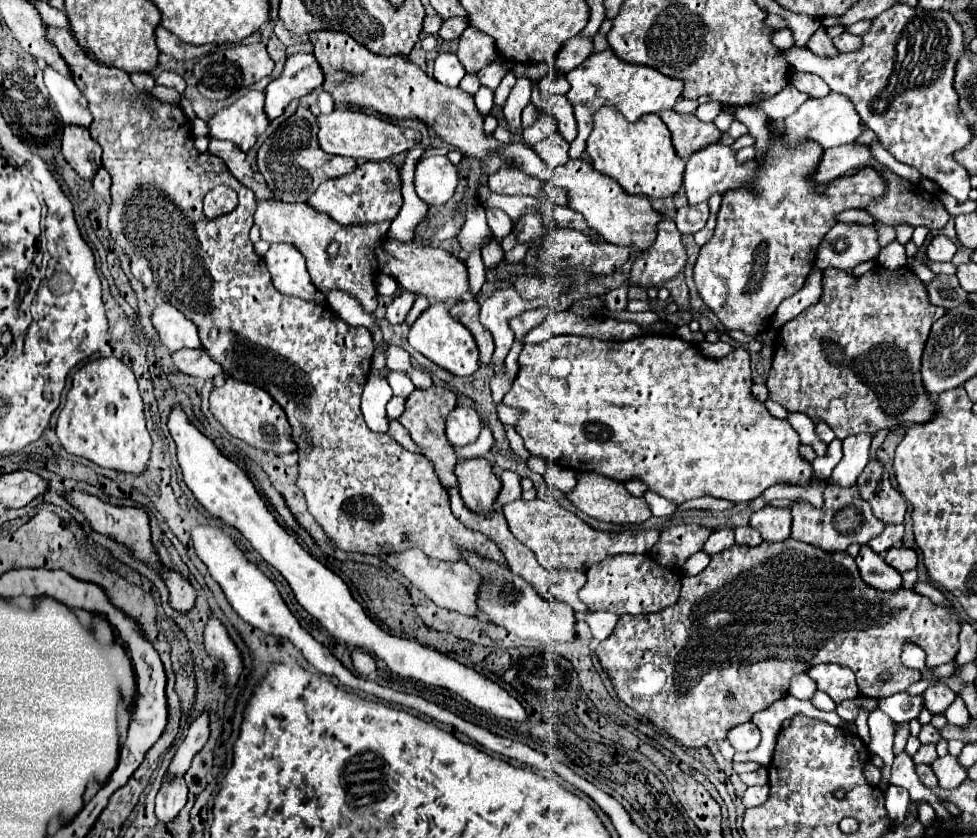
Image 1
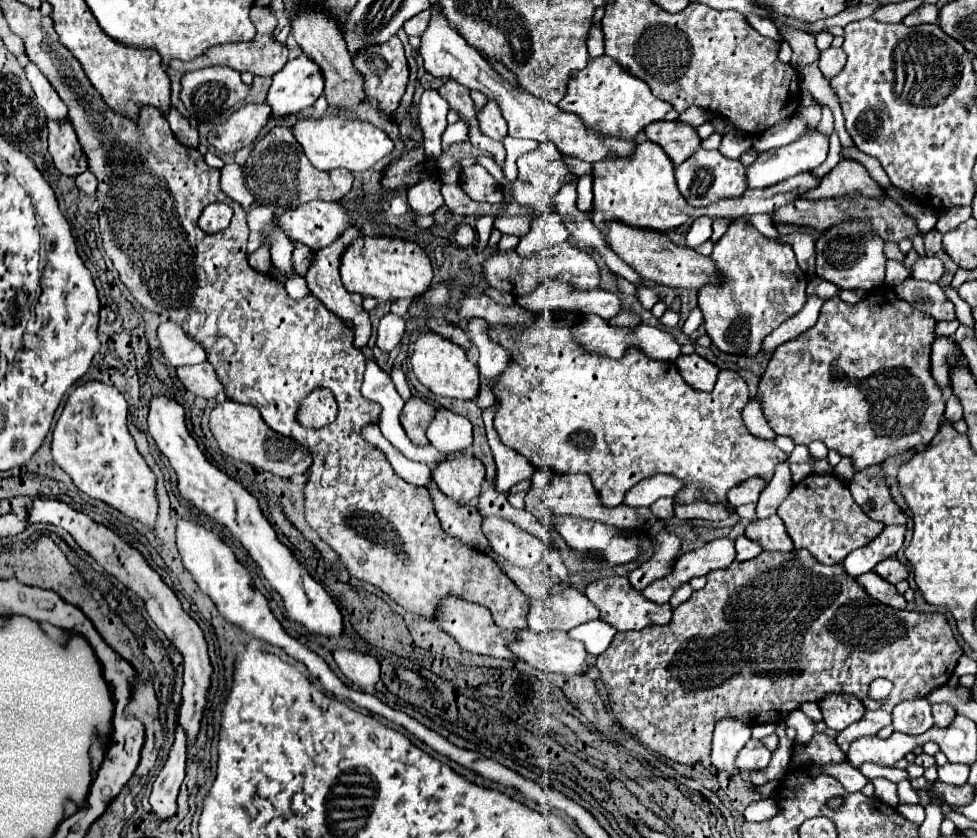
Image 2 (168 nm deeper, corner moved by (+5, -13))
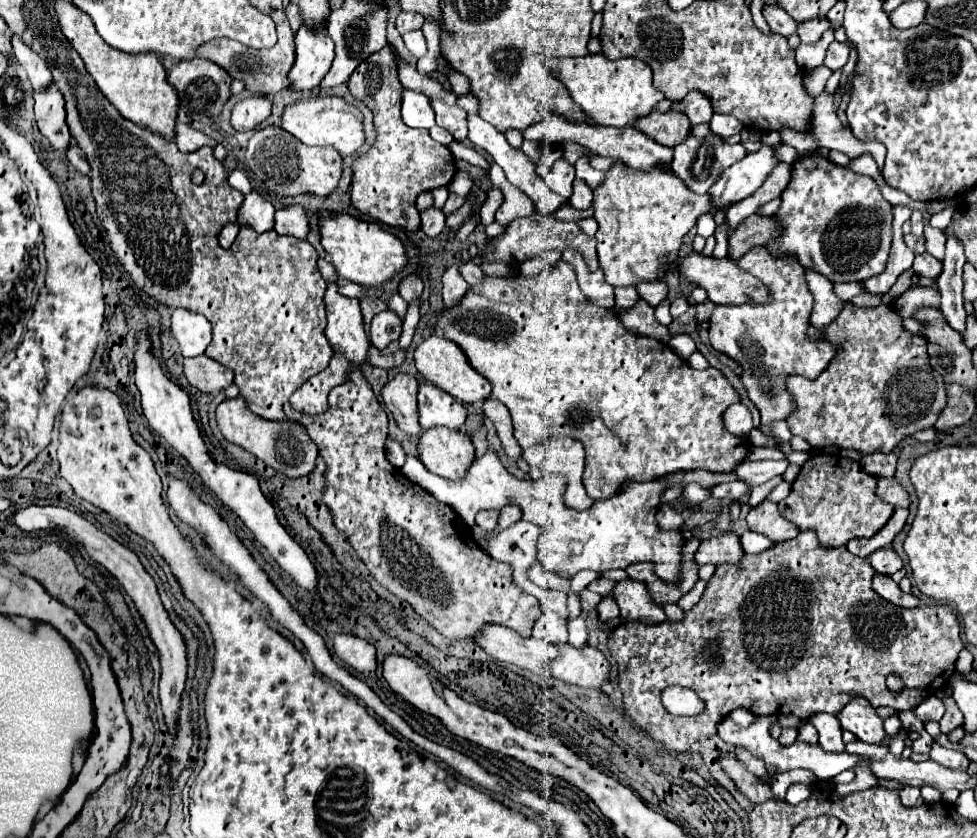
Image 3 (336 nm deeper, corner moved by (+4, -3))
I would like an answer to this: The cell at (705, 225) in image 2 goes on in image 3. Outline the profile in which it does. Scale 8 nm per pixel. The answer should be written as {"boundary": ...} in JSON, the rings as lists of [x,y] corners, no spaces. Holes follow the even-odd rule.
{"boundary":[[[704,215],[704,217],[700,217],[700,219],[698,219],[698,223],[696,223],[696,229],[698,229],[698,235],[702,235],[702,237],[706,239],[706,237],[714,235],[716,223],[714,223],[714,219],[712,219],[710,215]]]}

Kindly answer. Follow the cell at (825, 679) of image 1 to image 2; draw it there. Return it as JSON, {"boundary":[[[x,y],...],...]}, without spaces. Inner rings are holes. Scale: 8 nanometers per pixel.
{"boundary":[[[829,693],[821,701],[817,701],[817,705],[823,713],[825,725],[835,731],[841,731],[851,721],[857,721],[865,713],[863,703],[855,695],[847,693]]]}

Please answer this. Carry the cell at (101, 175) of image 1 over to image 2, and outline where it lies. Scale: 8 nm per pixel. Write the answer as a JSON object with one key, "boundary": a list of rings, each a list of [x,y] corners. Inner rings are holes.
{"boundary":[[[91,171],[79,175],[75,181],[77,181],[77,187],[79,187],[87,197],[95,199],[95,193],[97,193],[97,179],[95,179],[95,175],[93,175]]]}

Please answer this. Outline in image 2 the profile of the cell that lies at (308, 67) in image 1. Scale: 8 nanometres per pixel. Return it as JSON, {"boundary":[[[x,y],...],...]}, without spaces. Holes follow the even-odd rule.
{"boundary":[[[301,55],[287,61],[287,65],[273,75],[267,105],[273,109],[273,117],[283,117],[311,107],[321,93],[323,75],[319,67]]]}

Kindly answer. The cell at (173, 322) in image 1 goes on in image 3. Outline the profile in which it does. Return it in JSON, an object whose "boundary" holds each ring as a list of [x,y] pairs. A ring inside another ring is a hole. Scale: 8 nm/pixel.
{"boundary":[[[178,307],[172,311],[172,335],[184,357],[198,357],[210,345],[212,325],[204,315]]]}

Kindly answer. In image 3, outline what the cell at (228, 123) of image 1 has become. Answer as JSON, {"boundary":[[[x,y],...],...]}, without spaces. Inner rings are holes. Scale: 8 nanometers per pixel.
{"boundary":[[[246,97],[240,99],[232,109],[232,127],[236,131],[256,129],[272,109],[272,101],[268,97]]]}

